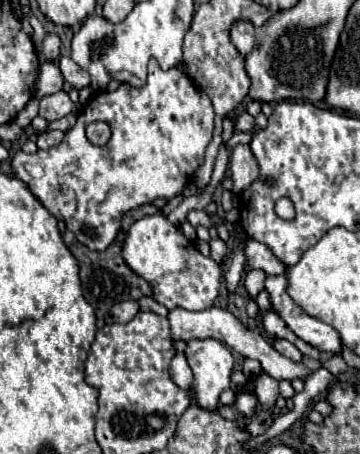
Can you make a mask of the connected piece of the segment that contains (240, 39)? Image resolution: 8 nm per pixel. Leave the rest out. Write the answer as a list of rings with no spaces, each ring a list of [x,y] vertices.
[[[237,21],[231,27],[231,41],[237,47],[237,51],[247,57],[255,45],[255,27],[249,21]]]

